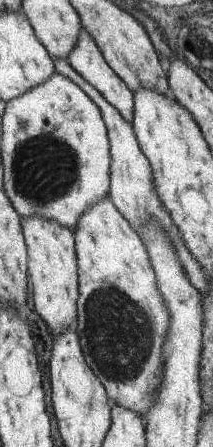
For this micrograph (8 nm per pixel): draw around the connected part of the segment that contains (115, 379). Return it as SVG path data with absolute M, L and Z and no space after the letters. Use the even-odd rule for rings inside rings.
M110 195L99 199L83 213L77 229L74 230L74 240L78 257L79 290L76 328L86 361L103 387L107 388L111 399L115 399L116 405L145 415L151 407L154 394L161 387L163 343L166 342L167 329L171 322L171 315L159 293L146 245L131 227L130 221L115 207Z

